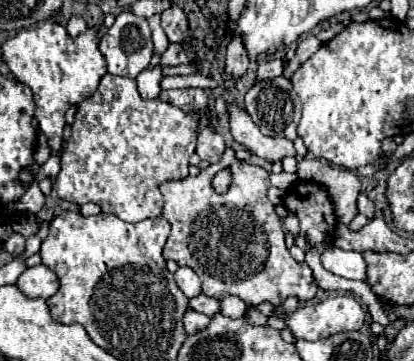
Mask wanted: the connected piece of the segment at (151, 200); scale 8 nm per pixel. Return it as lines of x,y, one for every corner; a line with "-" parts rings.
106,74
102,80
100,80
100,86
98,90
86,98
82,104
78,104
78,112
76,112
76,120
72,124
72,136
66,144
66,148
62,150
62,156
60,156
60,172
56,176
56,192
62,200
68,200
68,202
74,202
74,204
86,204
86,202
94,202
102,208
102,212
108,212
108,214
116,214
120,220
124,222
140,222
140,220
146,220
146,218
156,218
162,214
162,194
158,190
158,186
162,182
168,182
168,180
182,180
188,176
188,158
190,154
194,152
196,148
196,126
198,126
198,118
194,114
184,114
180,108
168,104
168,102
162,102
160,98
154,98
154,100
144,100
140,98
138,90
136,90
136,80
132,78
120,78
120,76
112,76
112,74

